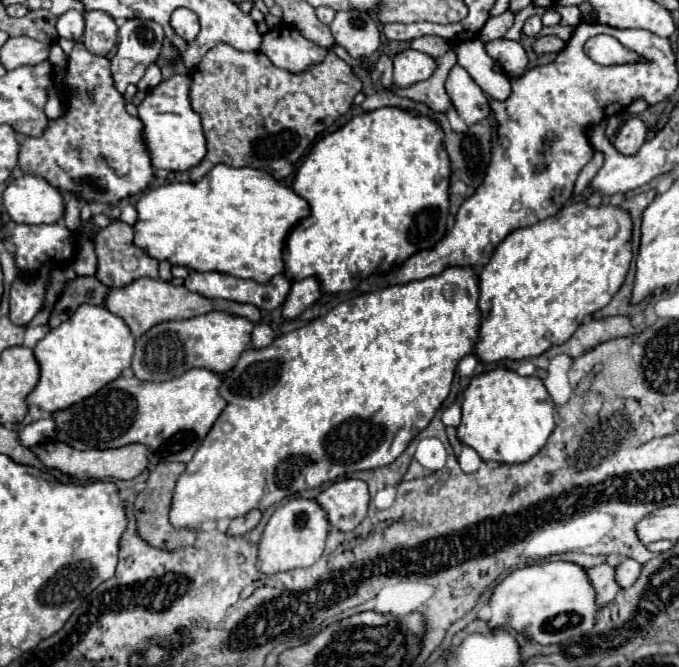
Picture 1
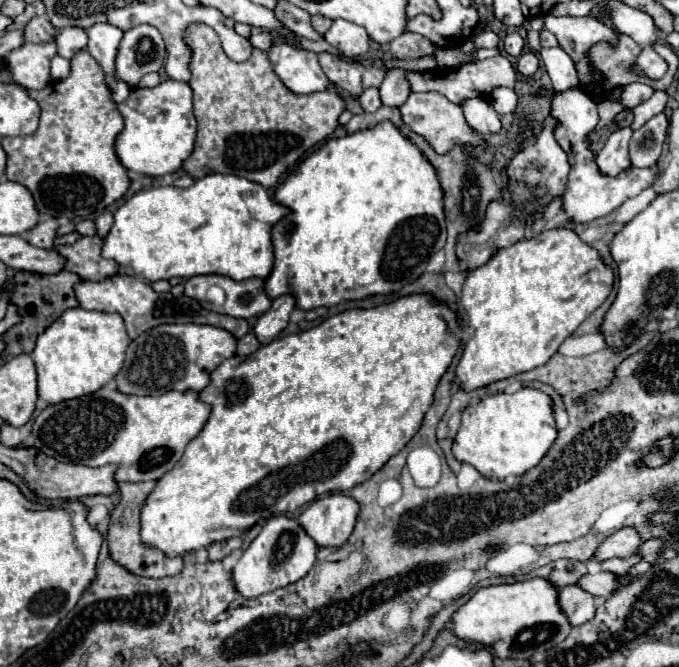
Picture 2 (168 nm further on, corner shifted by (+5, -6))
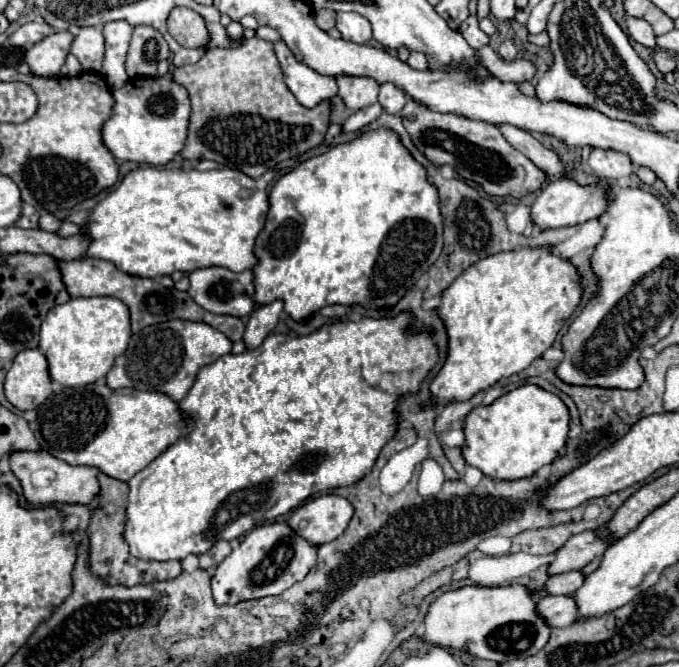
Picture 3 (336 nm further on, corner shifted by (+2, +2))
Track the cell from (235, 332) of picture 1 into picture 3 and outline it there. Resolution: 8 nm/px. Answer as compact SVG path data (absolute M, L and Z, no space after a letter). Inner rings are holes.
M168 320L134 334L126 352L116 358L114 368L106 374L106 382L112 390L128 386L146 392L162 392L174 402L180 402L194 384L198 370L206 364L212 364L230 350L232 342L222 332L204 322Z

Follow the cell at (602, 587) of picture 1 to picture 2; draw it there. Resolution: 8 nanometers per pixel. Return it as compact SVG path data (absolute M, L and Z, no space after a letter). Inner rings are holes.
M577 584L561 588L559 606L573 626L585 624L595 616L595 596L589 596L589 592L577 588Z

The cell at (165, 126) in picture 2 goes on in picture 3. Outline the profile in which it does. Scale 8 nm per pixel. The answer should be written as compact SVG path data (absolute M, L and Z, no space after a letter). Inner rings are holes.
M136 78L112 92L114 106L102 124L102 142L118 160L164 166L184 146L190 118L190 100L184 86L170 78Z

